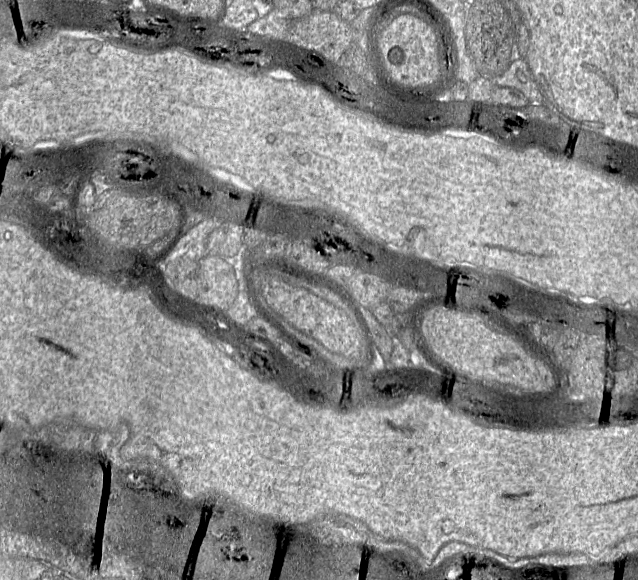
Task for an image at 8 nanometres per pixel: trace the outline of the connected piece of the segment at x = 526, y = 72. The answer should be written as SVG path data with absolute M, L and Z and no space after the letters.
M514 57L500 76L492 78L497 87L510 87L521 91L529 104L544 104L544 97L535 82L525 57Z

